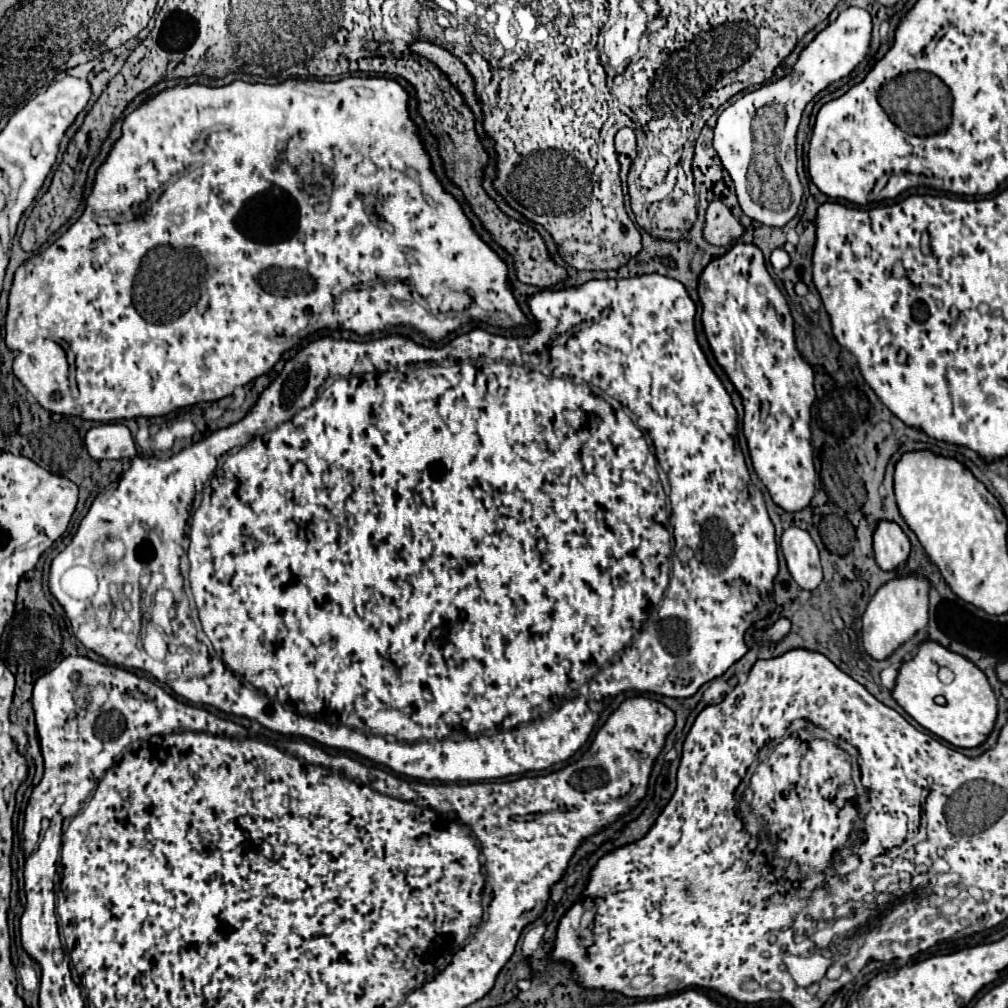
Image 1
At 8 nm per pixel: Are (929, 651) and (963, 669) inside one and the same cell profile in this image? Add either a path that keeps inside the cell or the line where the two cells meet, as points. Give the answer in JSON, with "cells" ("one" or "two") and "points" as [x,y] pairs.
{"cells":"one","points":[[946,657]]}

